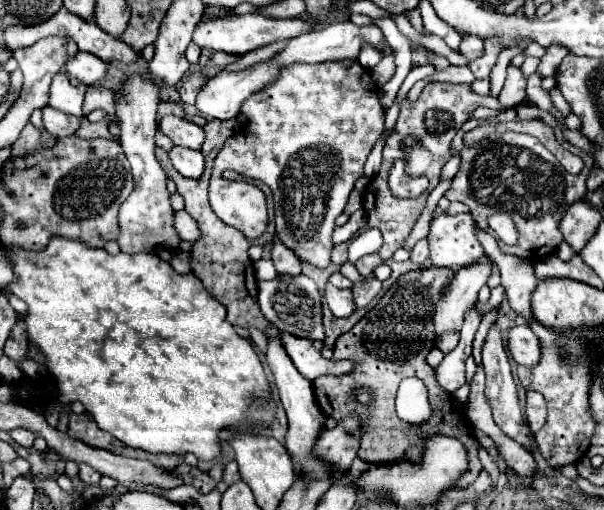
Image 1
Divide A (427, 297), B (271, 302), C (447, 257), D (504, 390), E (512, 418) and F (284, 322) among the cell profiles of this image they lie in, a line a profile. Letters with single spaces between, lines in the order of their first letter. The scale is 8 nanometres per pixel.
A
B F
C
D E

